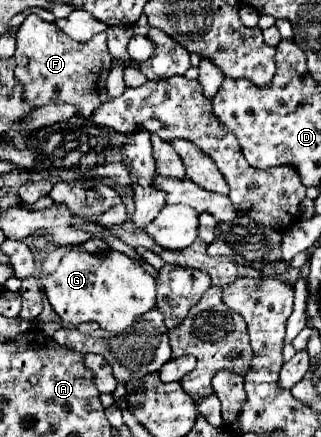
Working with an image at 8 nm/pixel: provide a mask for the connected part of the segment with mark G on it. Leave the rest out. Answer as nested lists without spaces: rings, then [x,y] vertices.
[[[71,250],[61,258],[59,268],[51,276],[39,272],[37,278],[47,294],[49,304],[67,324],[93,320],[105,330],[123,330],[137,316],[145,314],[157,304],[155,278],[147,274],[133,258],[115,250],[99,254]]]

